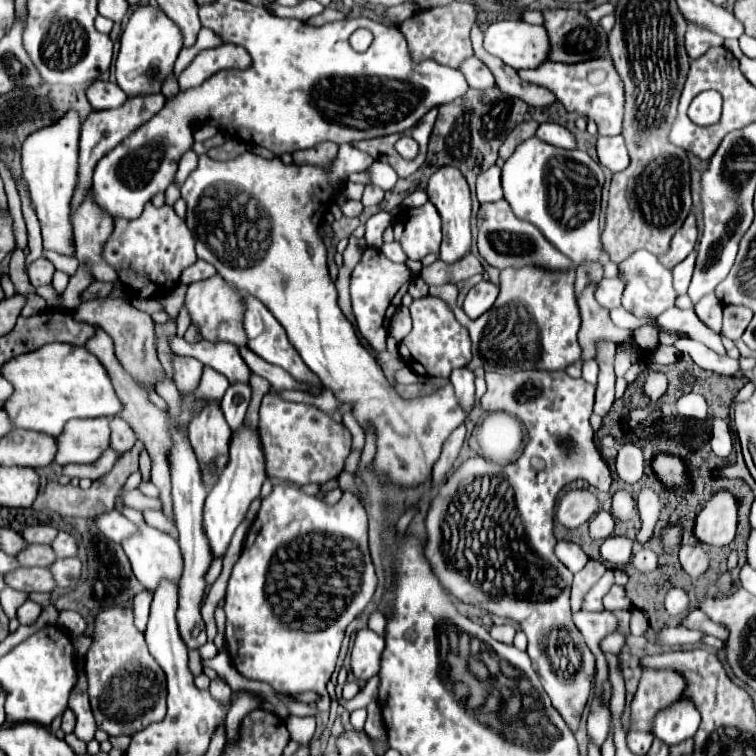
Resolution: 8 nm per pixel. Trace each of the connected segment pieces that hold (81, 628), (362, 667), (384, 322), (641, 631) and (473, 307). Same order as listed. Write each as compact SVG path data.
M70 610L60 612L58 624L60 624L62 628L70 630L70 632L72 632L72 636L80 636L80 634L84 634L84 632L86 632L86 628L88 628L86 618L84 618L82 614L78 614L78 612L70 612Z
M364 628L356 634L354 648L350 652L350 666L352 674L360 682L368 682L372 676L378 674L380 654L384 650L384 638L370 628Z
M366 248L362 252L362 258L356 264L350 278L350 296L352 296L352 308L358 320L358 328L374 350L386 350L388 318L392 318L392 314L396 312L396 304L400 304L402 296L408 292L412 278L414 272L406 264L390 262L380 250Z
M634 609L632 611L631 620L630 620L631 634L635 636L644 635L648 628L649 628L649 623L646 621L644 616L641 614L640 611Z
M482 280L480 284L476 284L476 286L468 292L462 310L464 310L470 318L478 318L478 316L482 316L486 310L492 308L492 304L494 304L496 298L498 298L498 292L500 292L500 288L498 288L496 284L492 284L490 280Z

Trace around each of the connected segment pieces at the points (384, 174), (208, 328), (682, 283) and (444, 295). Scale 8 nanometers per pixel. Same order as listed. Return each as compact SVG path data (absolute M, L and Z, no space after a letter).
M374 162L374 164L366 170L366 174L368 174L370 184L372 184L372 186L378 186L378 188L382 188L382 190L392 190L394 184L396 184L396 180L398 180L398 176L394 174L394 170L392 170L390 166L386 166L384 162Z
M218 274L208 278L208 280L200 280L188 286L186 292L186 300L184 306L190 314L190 322L198 328L202 340L208 342L230 342L234 346L246 346L246 332L242 326L242 294L228 286Z
M692 252L684 262L680 262L680 264L672 270L674 288L676 288L678 294L684 294L684 292L688 290L690 278L692 278L692 270L694 270L694 262L696 262L696 252Z
M442 284L442 286L430 286L430 294L450 302L452 310L458 314L458 306L456 306L456 296L458 296L458 288L454 284Z

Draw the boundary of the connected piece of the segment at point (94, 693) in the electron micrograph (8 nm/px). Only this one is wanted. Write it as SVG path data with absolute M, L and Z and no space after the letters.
M110 608L96 616L94 644L86 654L88 696L96 726L108 736L132 734L166 716L166 678L150 656L144 634L134 628L130 608Z

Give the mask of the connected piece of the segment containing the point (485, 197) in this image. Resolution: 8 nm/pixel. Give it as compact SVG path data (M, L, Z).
M492 166L490 170L482 172L476 180L476 196L478 202L498 202L502 198L502 188L500 188L500 168Z

